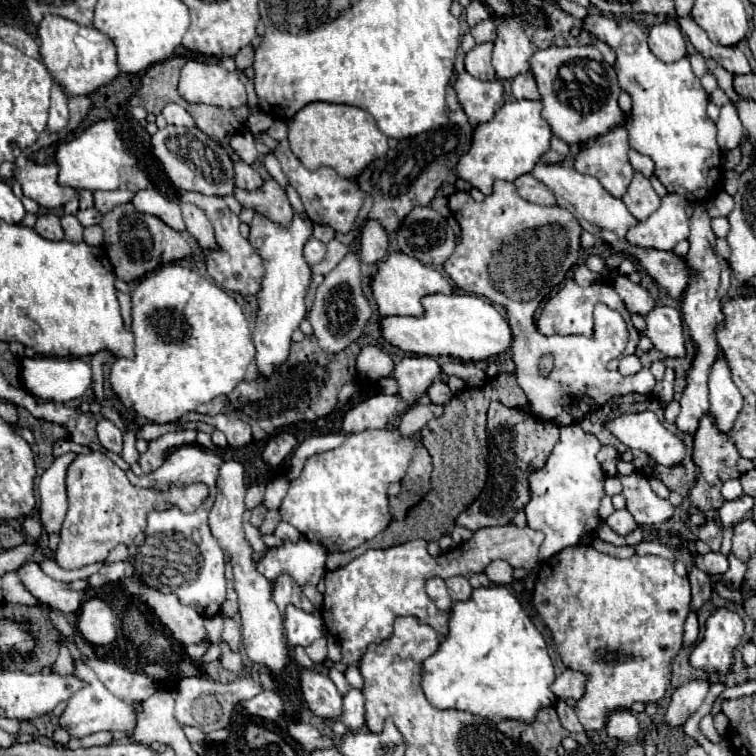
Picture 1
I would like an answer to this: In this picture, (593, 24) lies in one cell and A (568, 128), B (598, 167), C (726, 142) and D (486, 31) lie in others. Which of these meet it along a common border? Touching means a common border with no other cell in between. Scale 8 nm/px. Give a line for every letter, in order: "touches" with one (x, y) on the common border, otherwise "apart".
A: touches (617, 78)
B: touches (628, 135)
C: touches (716, 139)
D: apart

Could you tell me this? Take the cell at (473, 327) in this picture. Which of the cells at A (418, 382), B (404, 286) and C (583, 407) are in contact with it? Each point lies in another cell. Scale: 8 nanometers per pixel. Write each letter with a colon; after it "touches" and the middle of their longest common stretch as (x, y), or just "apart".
A: touches (427, 355)
B: touches (421, 304)
C: touches (476, 294)

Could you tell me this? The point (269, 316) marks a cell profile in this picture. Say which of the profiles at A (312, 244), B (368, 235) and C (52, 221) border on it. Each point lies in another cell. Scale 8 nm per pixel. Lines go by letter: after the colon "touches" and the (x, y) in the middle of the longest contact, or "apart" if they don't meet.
A: touches (303, 253)
B: apart
C: apart

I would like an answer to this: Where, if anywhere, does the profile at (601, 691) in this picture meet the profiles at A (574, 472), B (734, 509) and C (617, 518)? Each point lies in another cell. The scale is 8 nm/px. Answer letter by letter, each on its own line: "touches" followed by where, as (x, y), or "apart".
A: touches (559, 551)
B: apart
C: apart

